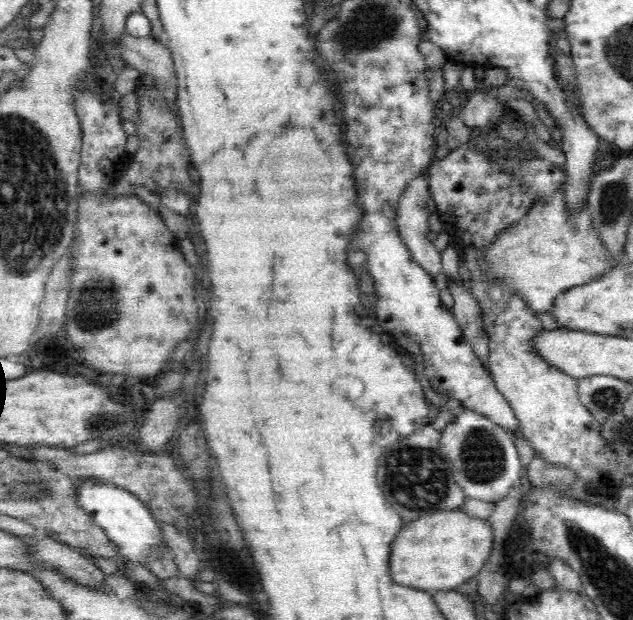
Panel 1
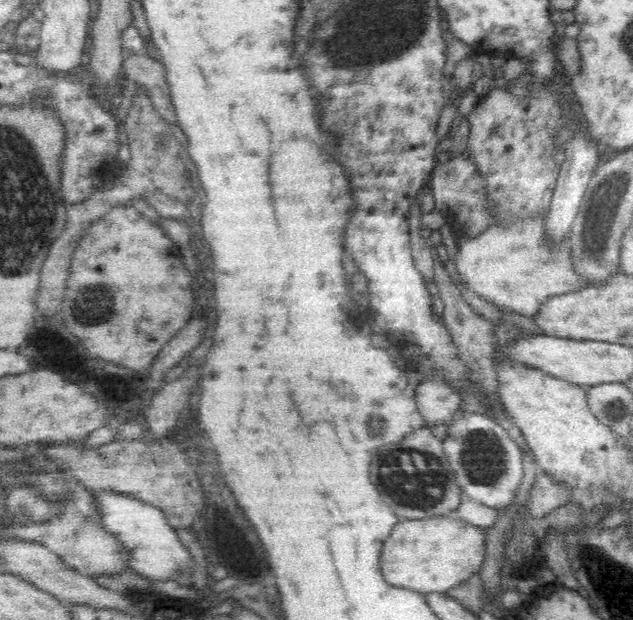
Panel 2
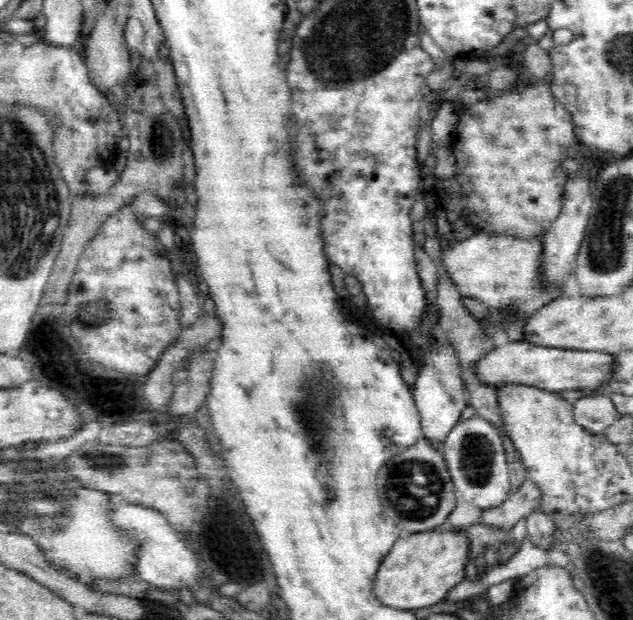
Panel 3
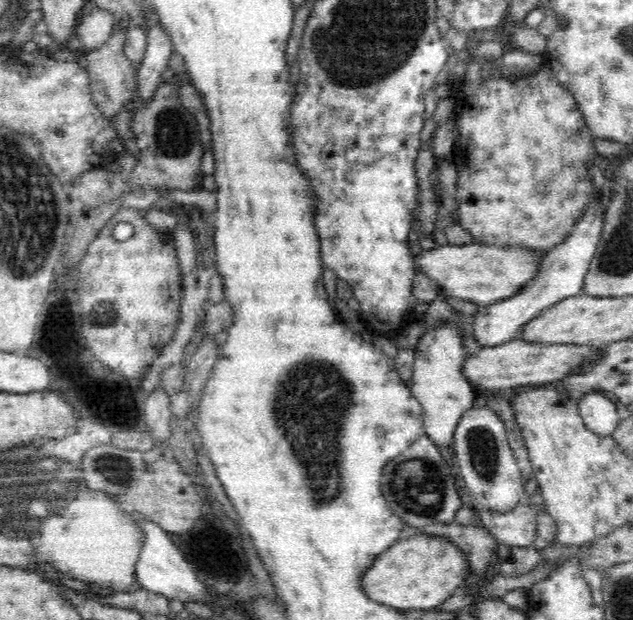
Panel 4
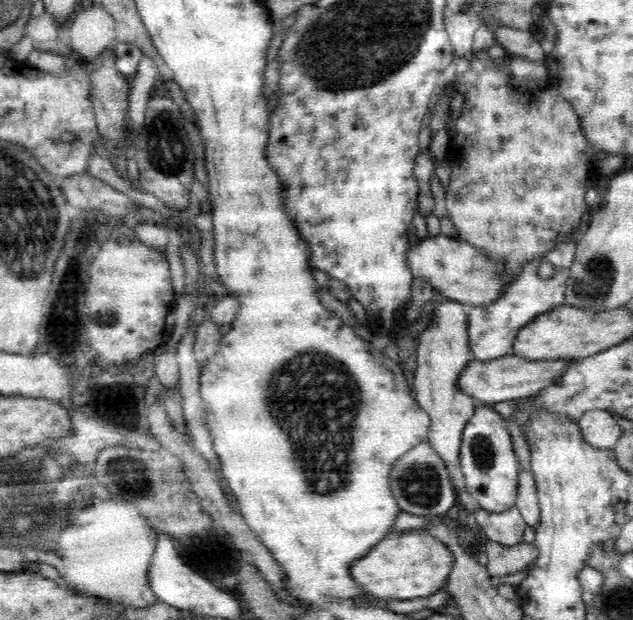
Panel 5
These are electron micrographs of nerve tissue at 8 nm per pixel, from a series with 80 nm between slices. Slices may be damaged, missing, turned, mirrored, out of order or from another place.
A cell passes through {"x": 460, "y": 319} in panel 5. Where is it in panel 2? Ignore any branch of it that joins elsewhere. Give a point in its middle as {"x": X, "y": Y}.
{"x": 440, "y": 405}

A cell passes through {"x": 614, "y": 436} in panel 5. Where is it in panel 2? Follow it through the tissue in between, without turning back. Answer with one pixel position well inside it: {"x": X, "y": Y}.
{"x": 614, "y": 404}

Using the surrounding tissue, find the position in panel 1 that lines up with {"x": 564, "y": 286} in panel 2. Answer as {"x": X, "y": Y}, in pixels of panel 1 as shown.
{"x": 571, "y": 281}

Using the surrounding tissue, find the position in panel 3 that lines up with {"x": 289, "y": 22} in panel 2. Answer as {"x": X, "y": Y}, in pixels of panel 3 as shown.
{"x": 285, "y": 19}

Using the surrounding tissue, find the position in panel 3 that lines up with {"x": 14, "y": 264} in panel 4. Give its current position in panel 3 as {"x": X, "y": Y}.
{"x": 8, "y": 267}

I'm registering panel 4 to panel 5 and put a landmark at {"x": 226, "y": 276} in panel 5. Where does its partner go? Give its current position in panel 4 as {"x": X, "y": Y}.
{"x": 230, "y": 267}

